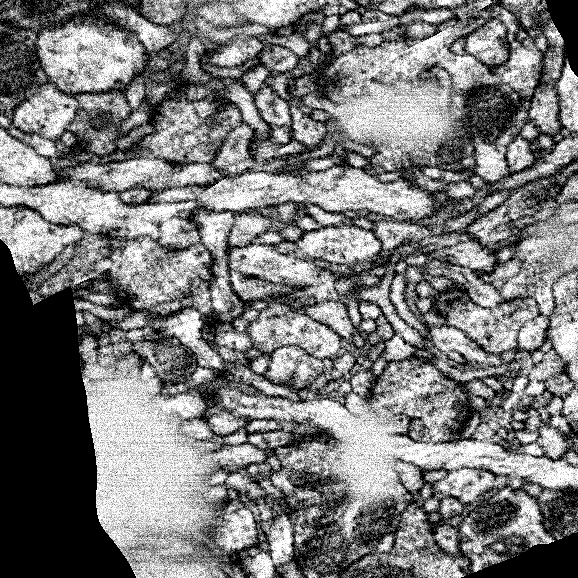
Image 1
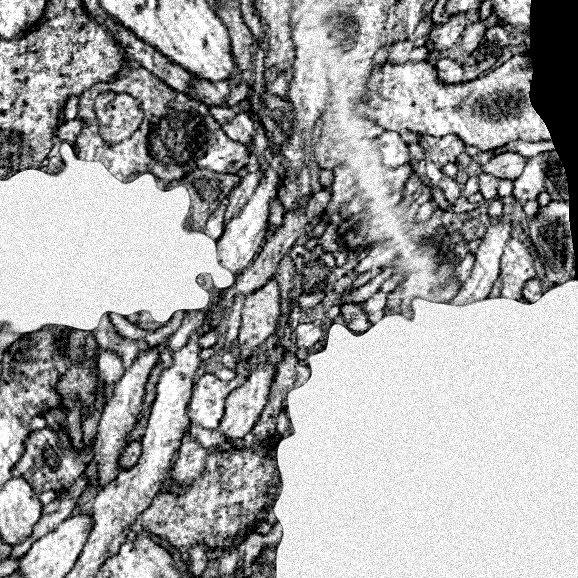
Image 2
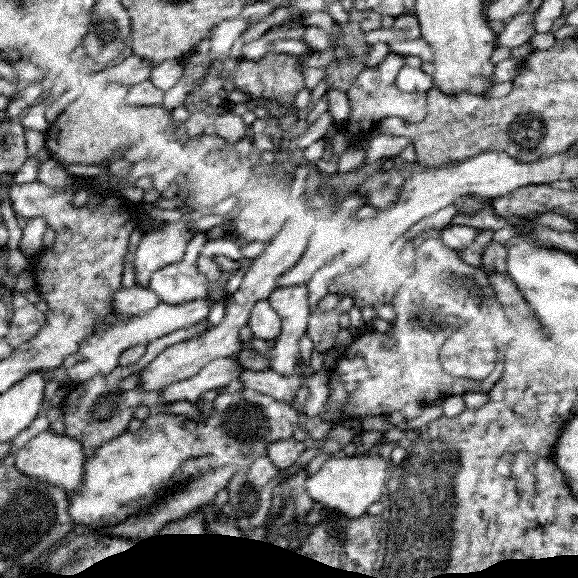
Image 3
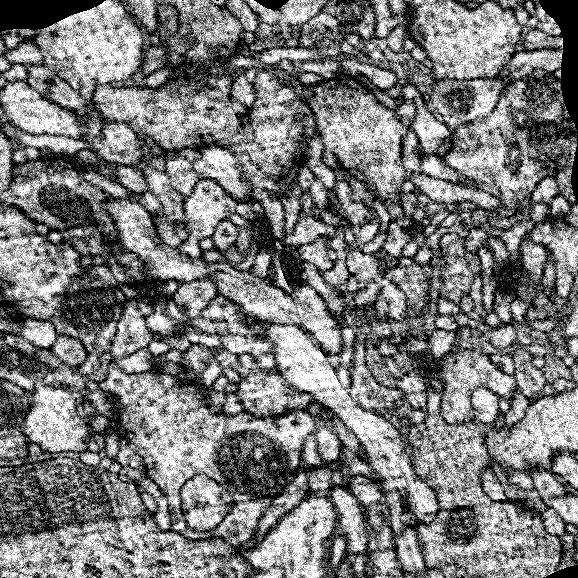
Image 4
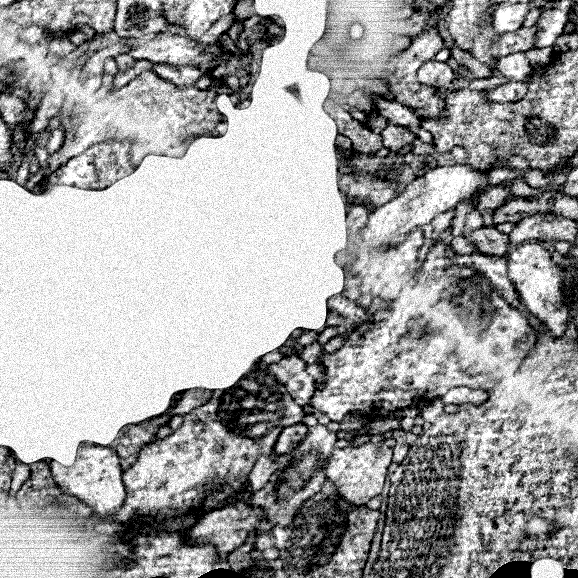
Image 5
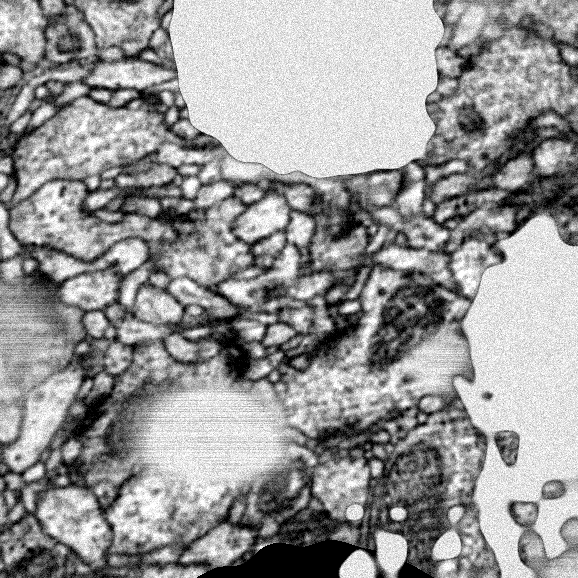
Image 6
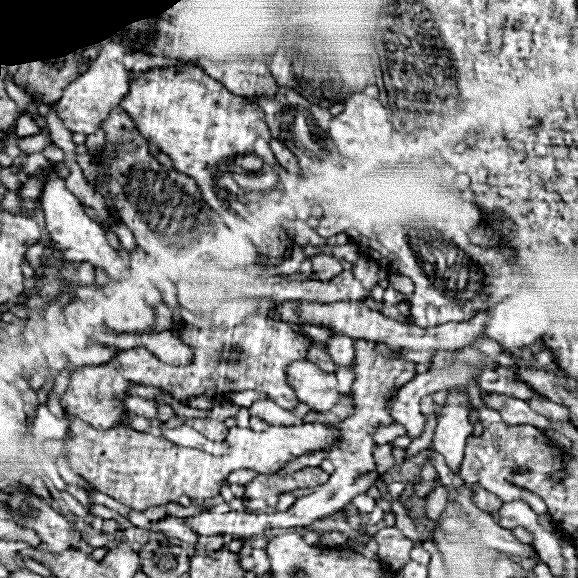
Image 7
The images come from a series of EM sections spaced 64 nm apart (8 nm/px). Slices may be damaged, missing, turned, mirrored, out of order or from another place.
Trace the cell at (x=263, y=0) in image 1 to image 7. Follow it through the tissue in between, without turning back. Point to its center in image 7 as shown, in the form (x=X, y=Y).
(x=361, y=130)

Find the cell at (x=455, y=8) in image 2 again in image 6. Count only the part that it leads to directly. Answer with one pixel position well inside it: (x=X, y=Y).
(x=469, y=27)

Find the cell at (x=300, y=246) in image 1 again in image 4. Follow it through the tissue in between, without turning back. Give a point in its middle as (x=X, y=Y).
(x=305, y=306)

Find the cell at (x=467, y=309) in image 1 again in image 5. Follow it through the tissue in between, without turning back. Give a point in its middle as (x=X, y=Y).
(x=400, y=71)

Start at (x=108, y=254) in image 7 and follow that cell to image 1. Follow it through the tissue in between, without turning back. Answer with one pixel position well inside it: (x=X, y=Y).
(x=11, y=161)

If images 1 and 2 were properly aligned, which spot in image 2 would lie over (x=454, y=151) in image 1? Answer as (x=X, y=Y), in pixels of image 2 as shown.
(x=207, y=183)

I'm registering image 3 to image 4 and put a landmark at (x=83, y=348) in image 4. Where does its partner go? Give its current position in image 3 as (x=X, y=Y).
(x=288, y=437)

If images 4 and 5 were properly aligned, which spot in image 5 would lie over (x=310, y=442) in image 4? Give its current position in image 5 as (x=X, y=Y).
(x=461, y=247)

